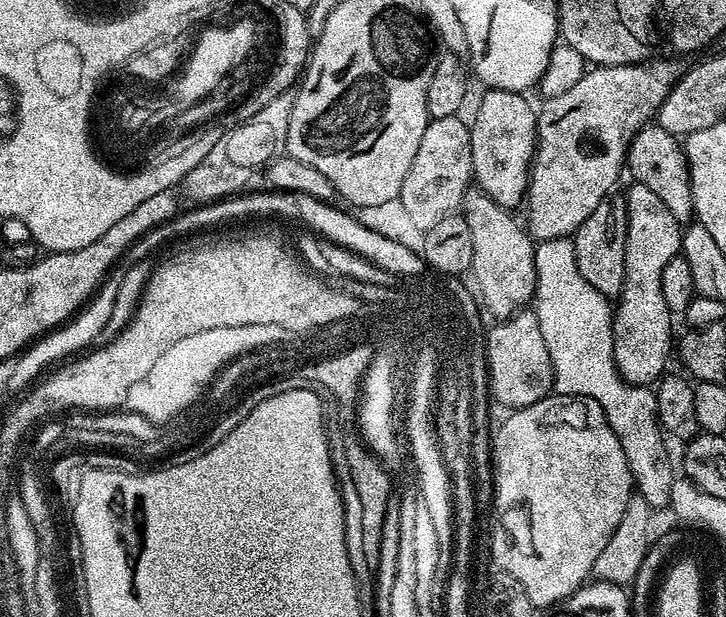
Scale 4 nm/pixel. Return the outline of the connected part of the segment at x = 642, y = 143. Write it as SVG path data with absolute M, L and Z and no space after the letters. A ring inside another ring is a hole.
M658 122L645 124L630 142L626 172L627 175L632 175L631 179L635 183L654 190L654 194L658 194L658 198L662 198L662 202L666 202L670 214L674 214L674 218L681 226L693 223L692 184L688 180L688 160L684 157L684 145L677 137L670 135L666 130L662 130L662 126Z

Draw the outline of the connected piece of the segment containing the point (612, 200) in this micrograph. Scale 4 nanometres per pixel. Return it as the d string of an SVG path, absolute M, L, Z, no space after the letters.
M618 194L609 195L578 226L578 230L571 237L574 242L574 254L578 262L578 270L594 290L598 290L603 296L609 298L619 297L624 285L624 267L626 266L626 234L628 233L628 207L624 201L624 196Z

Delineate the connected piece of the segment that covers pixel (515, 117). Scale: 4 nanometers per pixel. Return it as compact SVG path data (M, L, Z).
M489 88L476 108L476 121L471 121L470 150L472 175L478 187L503 206L523 205L532 170L532 156L536 153L537 109L527 95Z

